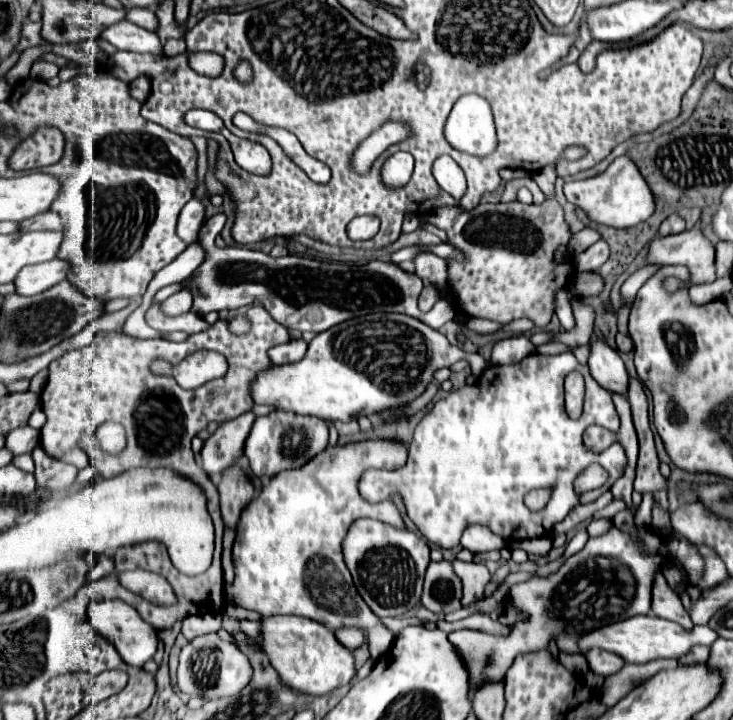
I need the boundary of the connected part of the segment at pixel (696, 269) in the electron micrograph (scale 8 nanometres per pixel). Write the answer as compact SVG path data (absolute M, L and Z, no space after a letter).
M701 222L691 230L675 236L659 236L649 248L651 264L683 264L691 270L693 284L717 280L715 274L715 246L701 232Z

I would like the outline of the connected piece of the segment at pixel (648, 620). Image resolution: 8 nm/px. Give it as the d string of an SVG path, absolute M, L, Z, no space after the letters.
M633 616L633 618L621 620L615 624L607 624L597 630L581 634L577 640L577 646L579 646L581 654L587 654L591 648L601 648L601 650L619 654L625 662L645 664L655 658L679 658L681 654L689 652L691 646L695 646L695 644L711 646L715 640L717 640L717 634L709 626L695 626L693 632L687 632L679 624L657 618L657 616Z

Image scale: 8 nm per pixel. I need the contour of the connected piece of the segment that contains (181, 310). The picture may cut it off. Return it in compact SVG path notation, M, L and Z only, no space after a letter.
M179 290L173 296L169 296L167 300L161 302L161 312L169 314L169 316L177 316L177 314L185 314L191 308L191 296L187 290Z

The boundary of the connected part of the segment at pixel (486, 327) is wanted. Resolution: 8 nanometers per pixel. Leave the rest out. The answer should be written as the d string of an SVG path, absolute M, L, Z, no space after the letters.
M469 318L465 324L469 330L479 333L494 333L499 331L502 327L499 323L481 318Z

